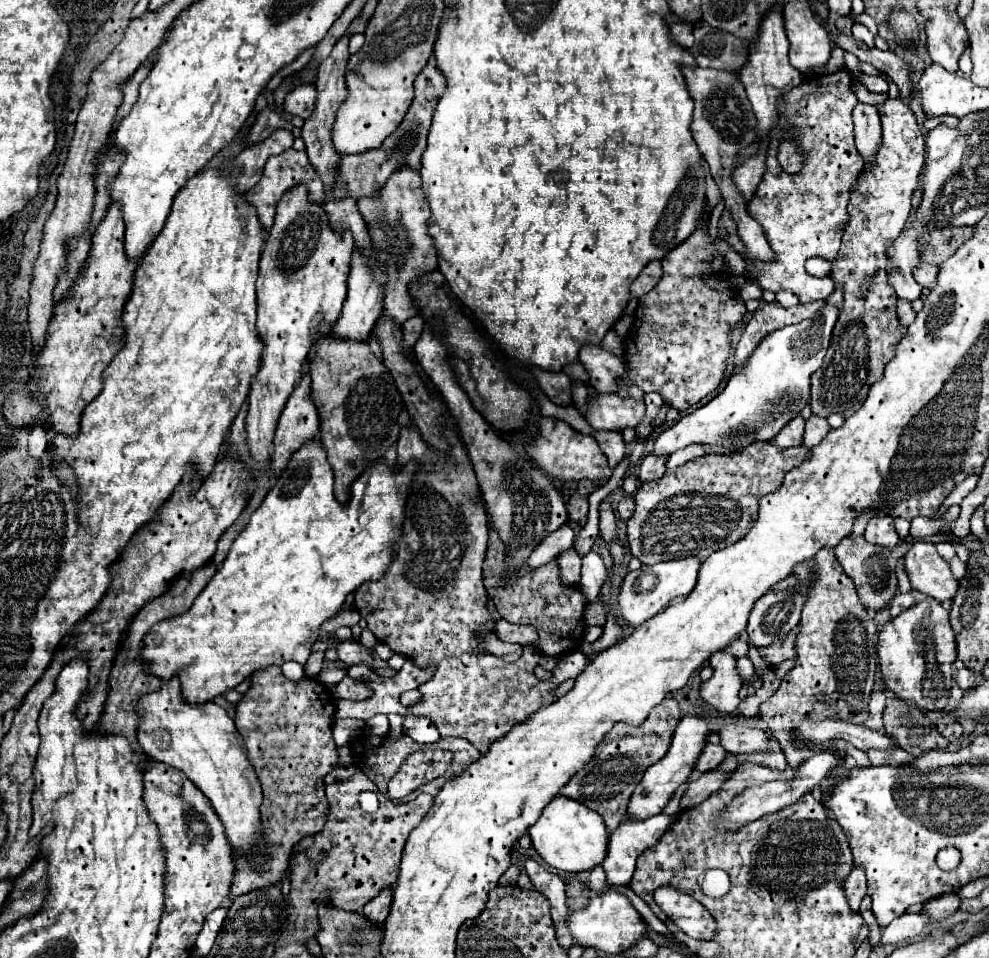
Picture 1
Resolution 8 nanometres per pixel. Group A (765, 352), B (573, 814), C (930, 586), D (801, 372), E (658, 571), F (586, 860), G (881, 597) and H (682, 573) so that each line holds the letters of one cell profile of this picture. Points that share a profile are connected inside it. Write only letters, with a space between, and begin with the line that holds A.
A D
B F
C
E H
G

